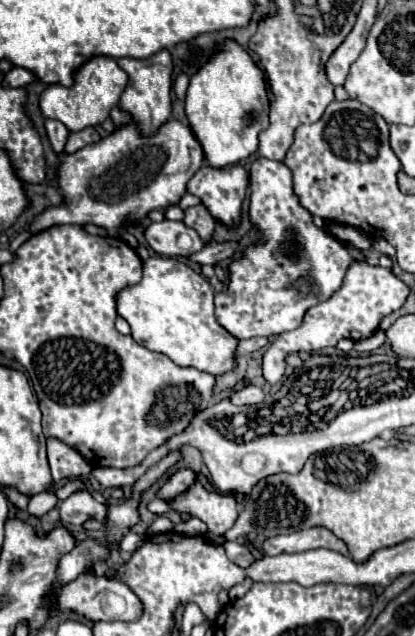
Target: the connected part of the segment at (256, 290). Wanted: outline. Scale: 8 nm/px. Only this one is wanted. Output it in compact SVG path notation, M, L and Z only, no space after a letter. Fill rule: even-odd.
M259 156L251 164L251 204L249 204L249 220L261 234L259 242L249 244L243 248L241 256L231 260L229 264L229 284L227 292L215 296L215 318L217 322L231 332L235 338L253 338L253 336L279 336L283 332L299 328L303 324L303 316L307 308L329 300L341 286L347 268L353 264L353 256L327 230L317 228L313 222L311 212L307 212L293 190L291 170L283 162L267 160ZM301 280L307 282L307 288L301 290Z

